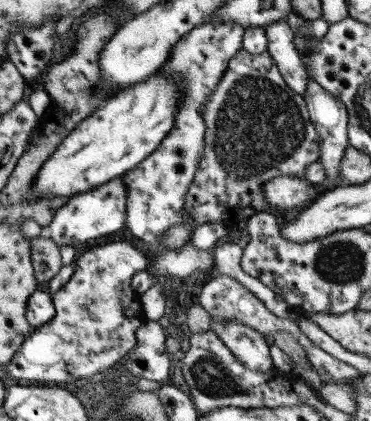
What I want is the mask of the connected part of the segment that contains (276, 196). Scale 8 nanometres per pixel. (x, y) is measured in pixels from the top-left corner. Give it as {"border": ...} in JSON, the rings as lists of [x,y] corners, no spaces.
{"border":[[[280,174],[266,182],[262,191],[271,211],[279,214],[287,208],[307,204],[319,192],[315,185],[298,176]]]}

